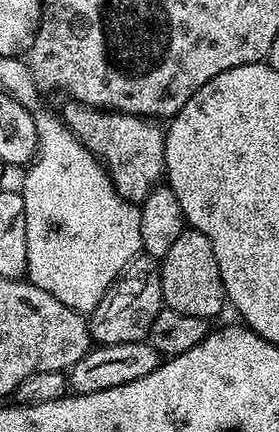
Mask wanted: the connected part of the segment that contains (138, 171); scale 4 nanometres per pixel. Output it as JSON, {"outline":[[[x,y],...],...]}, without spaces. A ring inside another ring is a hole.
{"outline":[[[68,102],[62,112],[65,126],[100,160],[112,179],[118,194],[130,203],[139,205],[151,194],[152,189],[161,183],[164,176],[164,133],[155,119],[143,116],[131,116],[125,112],[114,112],[103,108],[91,108],[88,104]]]}

